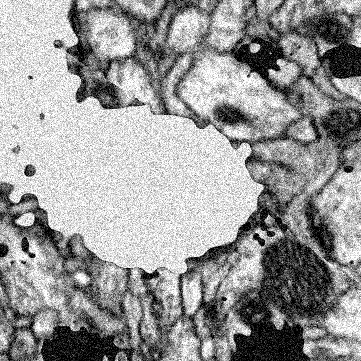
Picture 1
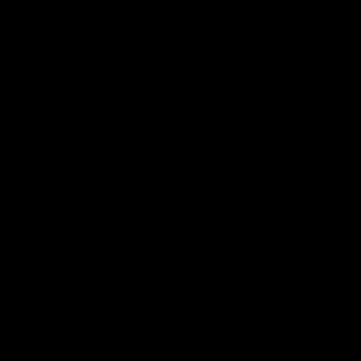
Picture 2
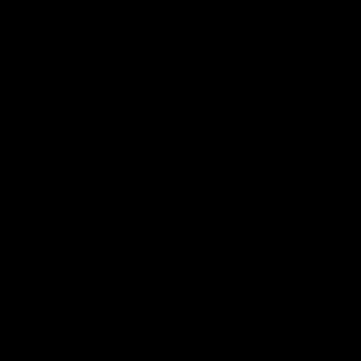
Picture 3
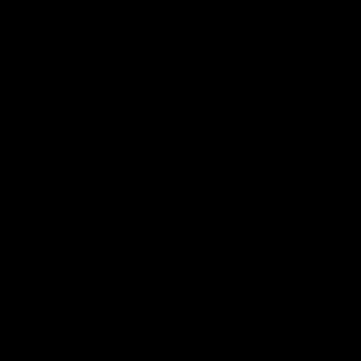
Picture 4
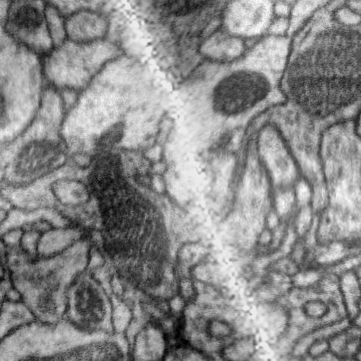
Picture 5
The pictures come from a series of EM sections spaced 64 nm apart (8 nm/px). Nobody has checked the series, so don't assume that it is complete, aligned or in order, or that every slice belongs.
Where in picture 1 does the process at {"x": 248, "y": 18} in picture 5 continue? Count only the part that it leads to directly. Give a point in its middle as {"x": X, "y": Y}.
{"x": 108, "y": 35}

